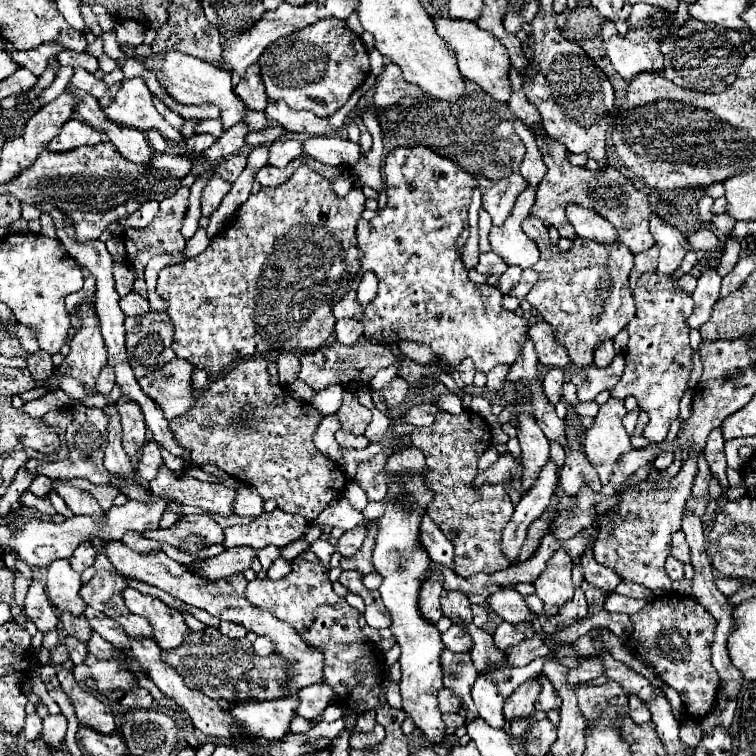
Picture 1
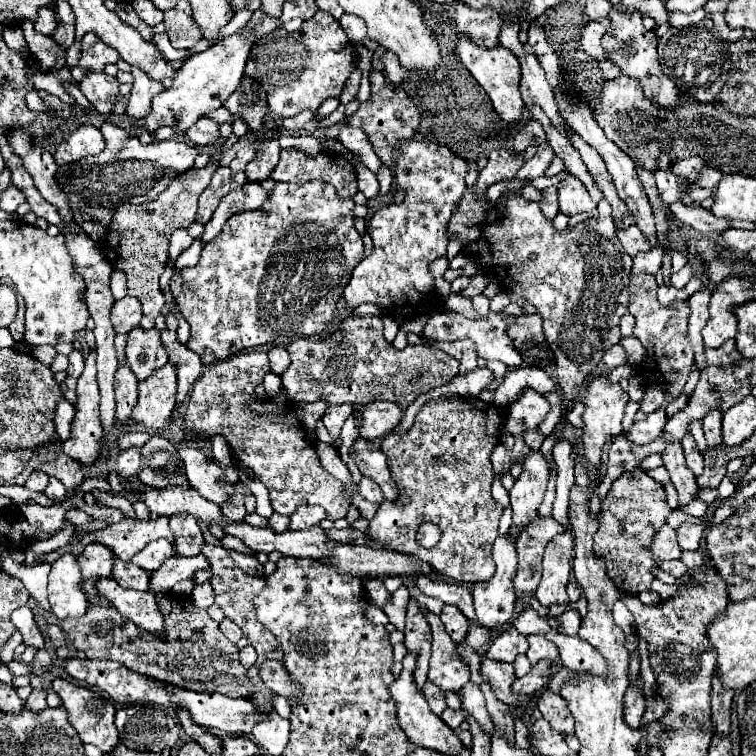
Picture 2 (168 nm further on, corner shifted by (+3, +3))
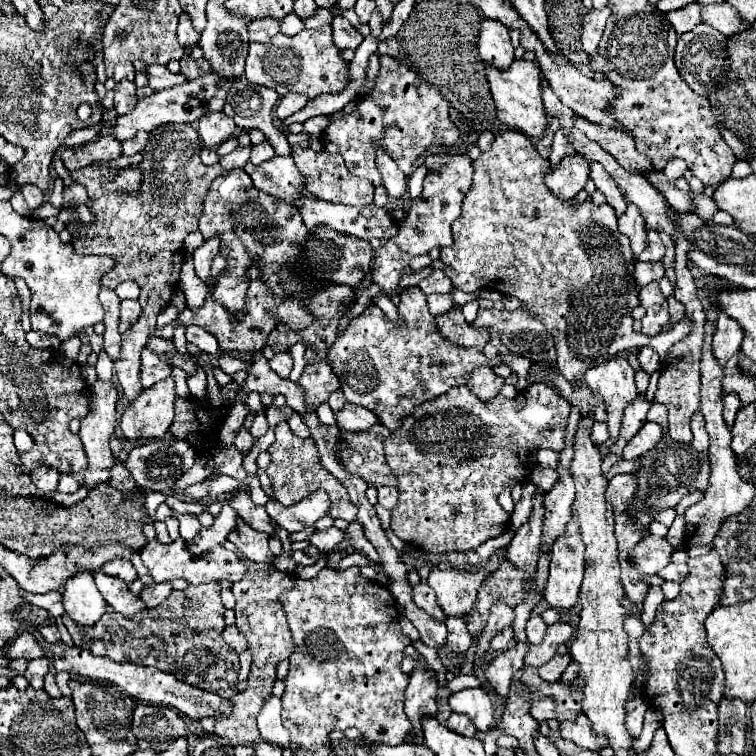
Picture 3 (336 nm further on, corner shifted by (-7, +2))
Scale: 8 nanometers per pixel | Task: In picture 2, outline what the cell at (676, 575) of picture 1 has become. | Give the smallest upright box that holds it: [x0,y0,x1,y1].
[659,559,687,577]

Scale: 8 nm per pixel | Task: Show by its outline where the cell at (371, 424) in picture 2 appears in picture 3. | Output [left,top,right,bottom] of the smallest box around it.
[337,404,379,432]

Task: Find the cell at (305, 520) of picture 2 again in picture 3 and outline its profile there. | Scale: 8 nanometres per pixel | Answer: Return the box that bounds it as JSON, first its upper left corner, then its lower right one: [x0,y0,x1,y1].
[267,490,331,532]

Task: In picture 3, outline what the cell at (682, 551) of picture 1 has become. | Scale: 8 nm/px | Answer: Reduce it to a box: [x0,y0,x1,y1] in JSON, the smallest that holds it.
[631,534,675,574]

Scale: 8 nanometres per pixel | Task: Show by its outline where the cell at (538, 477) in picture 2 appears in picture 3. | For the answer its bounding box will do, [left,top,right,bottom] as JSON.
[507,488,547,574]

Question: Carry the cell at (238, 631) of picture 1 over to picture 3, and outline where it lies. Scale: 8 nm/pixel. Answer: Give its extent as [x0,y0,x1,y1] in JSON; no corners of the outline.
[223,624,247,654]

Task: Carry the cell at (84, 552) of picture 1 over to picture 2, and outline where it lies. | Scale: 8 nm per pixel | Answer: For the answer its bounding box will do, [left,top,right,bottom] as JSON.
[77,545,113,577]

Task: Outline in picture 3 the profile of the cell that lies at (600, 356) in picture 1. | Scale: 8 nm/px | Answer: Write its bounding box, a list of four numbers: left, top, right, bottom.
[637,346,661,374]

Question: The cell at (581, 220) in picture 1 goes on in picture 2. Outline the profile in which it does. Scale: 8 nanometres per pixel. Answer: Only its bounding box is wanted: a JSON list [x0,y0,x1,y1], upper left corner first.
[557,173,597,217]

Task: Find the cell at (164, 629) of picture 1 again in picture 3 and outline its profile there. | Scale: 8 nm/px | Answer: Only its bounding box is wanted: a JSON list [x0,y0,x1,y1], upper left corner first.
[93,572,147,618]

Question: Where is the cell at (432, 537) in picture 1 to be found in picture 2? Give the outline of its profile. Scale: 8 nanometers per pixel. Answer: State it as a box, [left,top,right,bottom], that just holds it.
[349,437,397,499]

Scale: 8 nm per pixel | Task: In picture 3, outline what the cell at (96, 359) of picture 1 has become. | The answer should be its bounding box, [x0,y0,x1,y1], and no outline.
[79,380,117,488]

